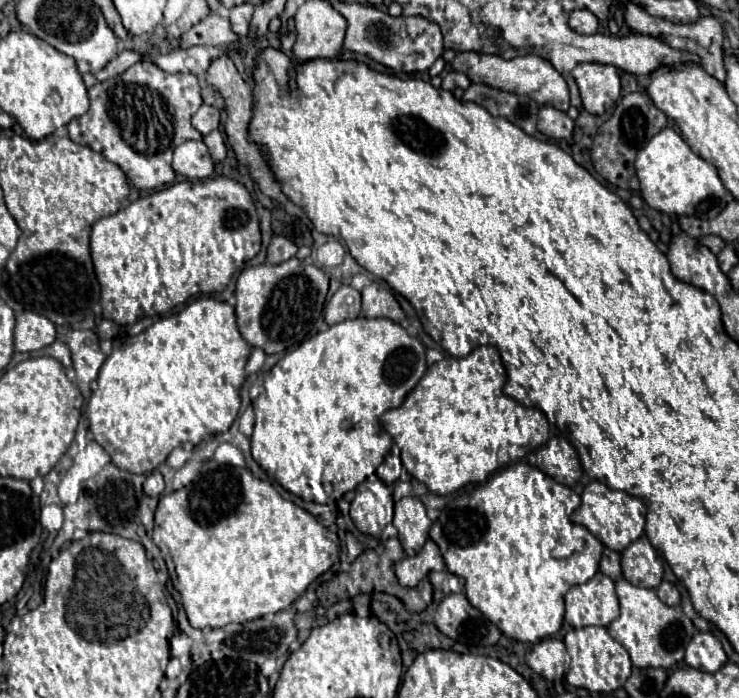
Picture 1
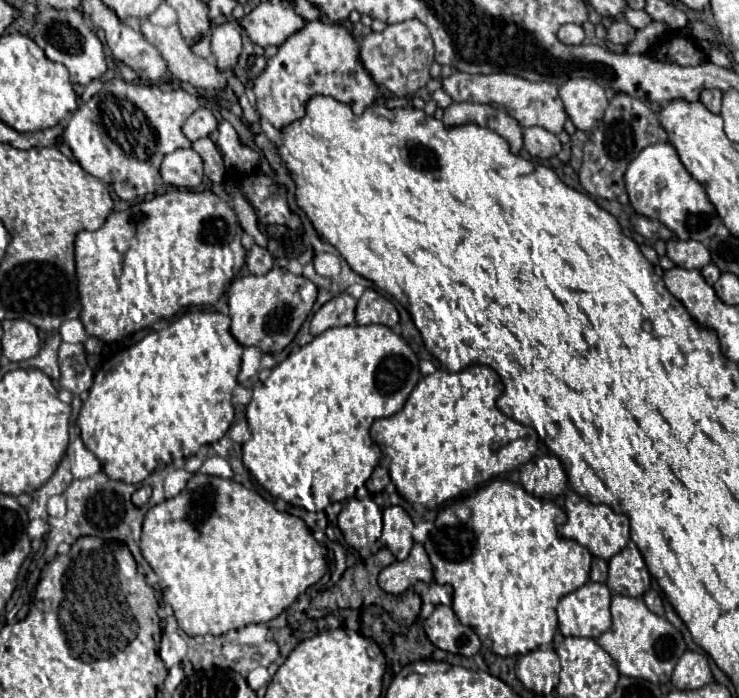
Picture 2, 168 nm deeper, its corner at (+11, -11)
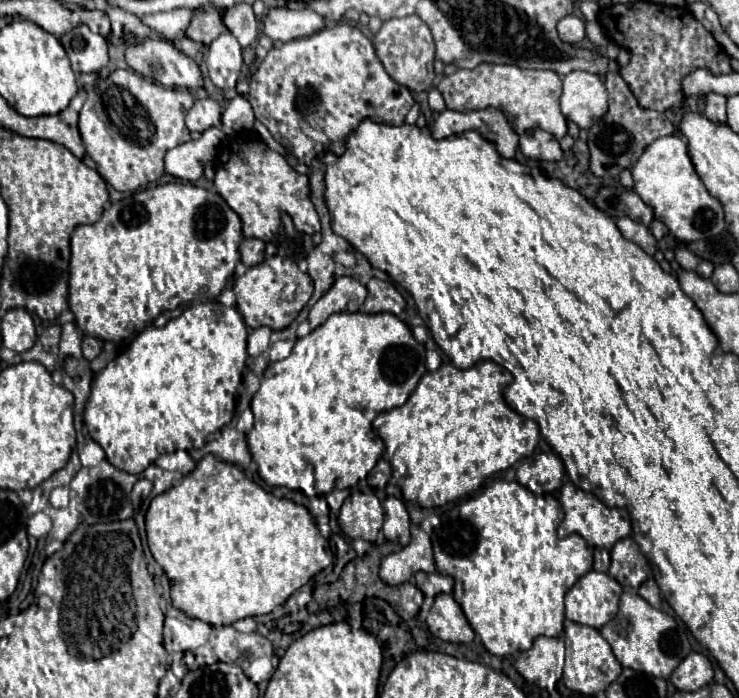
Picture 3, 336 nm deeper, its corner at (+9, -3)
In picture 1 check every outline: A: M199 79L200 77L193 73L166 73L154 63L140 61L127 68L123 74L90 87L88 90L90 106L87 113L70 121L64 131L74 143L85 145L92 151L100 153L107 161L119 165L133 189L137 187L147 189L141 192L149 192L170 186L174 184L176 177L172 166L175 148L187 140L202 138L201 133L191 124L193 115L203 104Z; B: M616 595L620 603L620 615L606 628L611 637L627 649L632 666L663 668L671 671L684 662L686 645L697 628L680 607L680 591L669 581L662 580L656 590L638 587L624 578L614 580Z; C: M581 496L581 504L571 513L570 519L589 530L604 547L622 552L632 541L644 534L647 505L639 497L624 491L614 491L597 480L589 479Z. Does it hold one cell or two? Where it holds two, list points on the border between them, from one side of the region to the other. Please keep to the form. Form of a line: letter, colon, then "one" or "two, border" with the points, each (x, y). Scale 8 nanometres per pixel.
A: one
B: two, border (656, 590), (656, 594), (664, 602), (670, 606), (679, 606)
C: one

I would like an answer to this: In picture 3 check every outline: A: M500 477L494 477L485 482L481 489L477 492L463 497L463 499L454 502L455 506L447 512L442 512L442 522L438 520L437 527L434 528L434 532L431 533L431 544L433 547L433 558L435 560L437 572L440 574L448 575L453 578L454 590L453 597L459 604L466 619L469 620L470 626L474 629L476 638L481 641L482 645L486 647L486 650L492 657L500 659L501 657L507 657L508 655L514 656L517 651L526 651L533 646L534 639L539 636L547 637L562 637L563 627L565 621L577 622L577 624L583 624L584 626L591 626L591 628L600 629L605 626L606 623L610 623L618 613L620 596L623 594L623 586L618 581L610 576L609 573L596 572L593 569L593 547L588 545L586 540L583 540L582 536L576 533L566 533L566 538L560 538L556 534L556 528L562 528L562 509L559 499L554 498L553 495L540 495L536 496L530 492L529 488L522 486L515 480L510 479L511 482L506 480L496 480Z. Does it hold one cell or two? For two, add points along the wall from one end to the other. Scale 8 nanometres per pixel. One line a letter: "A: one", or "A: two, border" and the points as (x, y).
A: two, border (592, 569), (589, 569), (565, 592), (564, 617), (566, 619)

